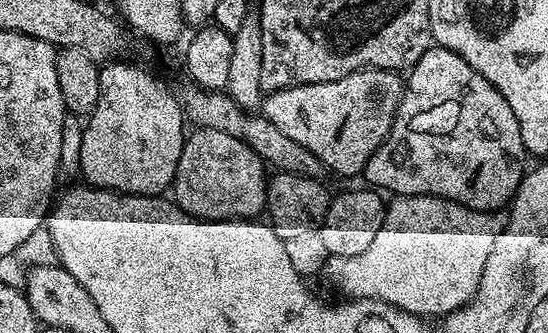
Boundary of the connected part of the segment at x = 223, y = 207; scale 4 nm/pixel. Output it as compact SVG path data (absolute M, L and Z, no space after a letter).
M195 128L184 139L181 158L177 162L173 185L174 203L182 212L187 212L199 220L250 220L264 215L267 207L268 169L262 158L245 142L233 138L233 134L221 134L221 130Z

